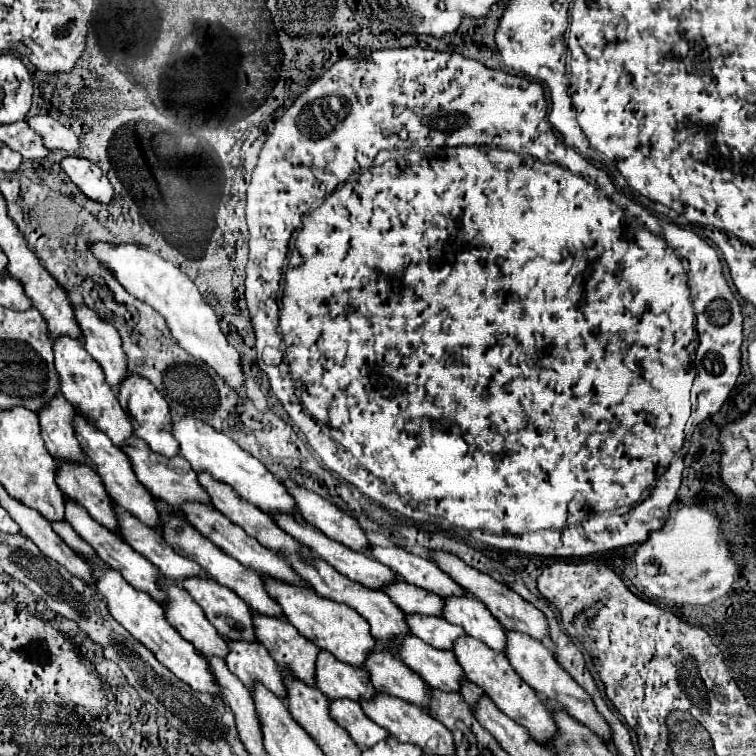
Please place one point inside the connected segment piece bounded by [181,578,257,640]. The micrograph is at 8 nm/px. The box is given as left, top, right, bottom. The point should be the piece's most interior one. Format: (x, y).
(233, 619)

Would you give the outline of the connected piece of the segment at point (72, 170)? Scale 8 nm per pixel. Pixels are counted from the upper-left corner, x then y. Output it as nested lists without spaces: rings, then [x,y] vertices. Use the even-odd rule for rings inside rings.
[[[67,156],[61,160],[61,170],[81,188],[81,192],[93,200],[109,202],[113,198],[113,188],[105,178],[103,170],[87,158]]]

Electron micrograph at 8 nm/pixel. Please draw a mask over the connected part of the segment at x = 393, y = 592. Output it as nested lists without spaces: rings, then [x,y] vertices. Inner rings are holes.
[[[403,580],[383,588],[383,592],[387,592],[391,596],[391,600],[407,614],[441,616],[441,608],[445,606],[445,600],[441,596],[437,596],[433,592],[425,592],[423,588],[417,588]]]

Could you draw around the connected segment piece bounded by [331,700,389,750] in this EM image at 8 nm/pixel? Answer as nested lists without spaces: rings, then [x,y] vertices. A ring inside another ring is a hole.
[[[331,700],[331,716],[349,732],[361,750],[373,748],[377,742],[389,736],[385,728],[377,726],[369,716],[365,716],[361,704],[355,700]]]

